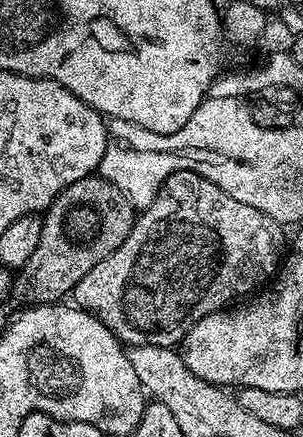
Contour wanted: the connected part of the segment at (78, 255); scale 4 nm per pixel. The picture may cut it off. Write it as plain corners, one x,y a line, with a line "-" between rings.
102,177
80,179
59,197
55,197
53,204
43,212
39,246
35,253
31,253
31,261
23,268
25,283
29,286
29,295
37,305
53,305
72,292
73,287
99,261
111,257
119,245
129,235
133,228
135,208
129,199
115,185

